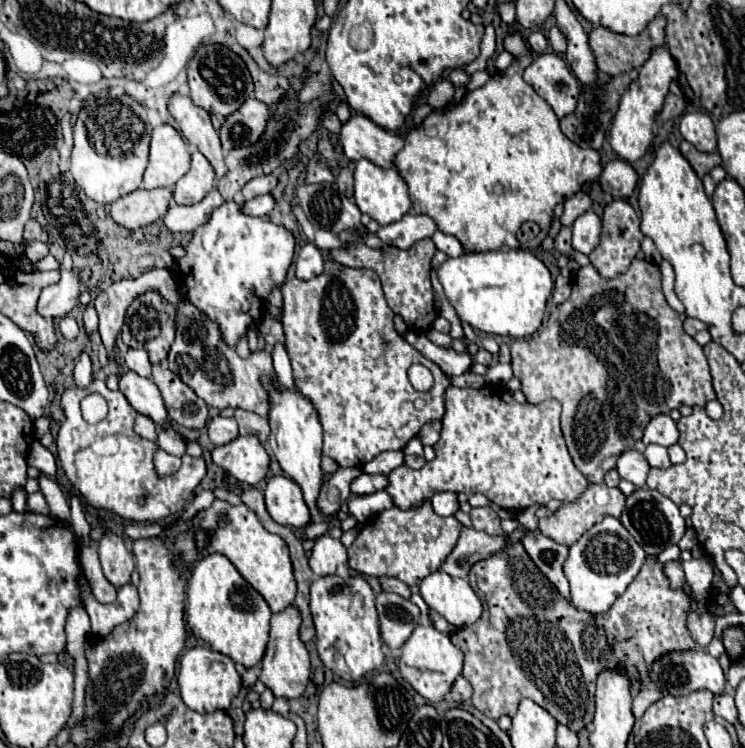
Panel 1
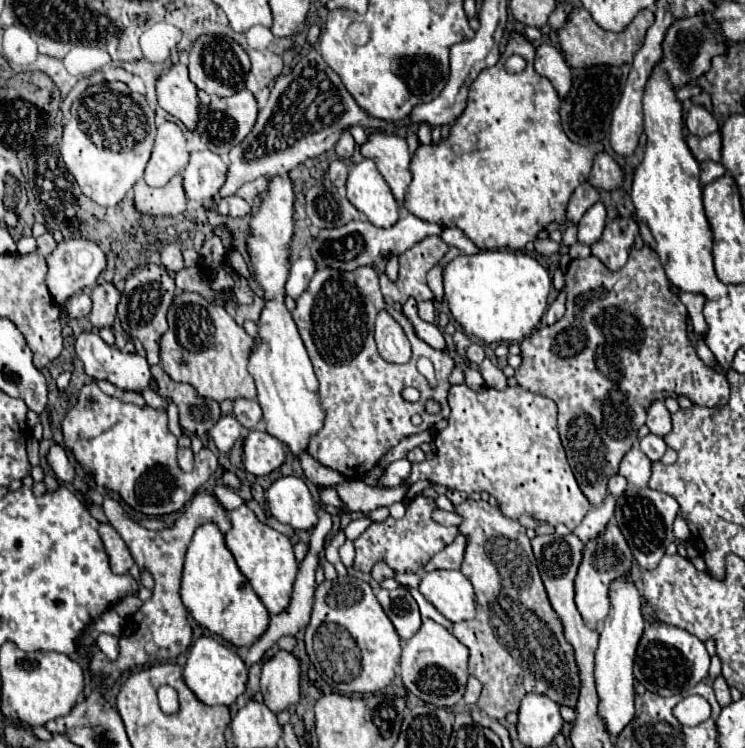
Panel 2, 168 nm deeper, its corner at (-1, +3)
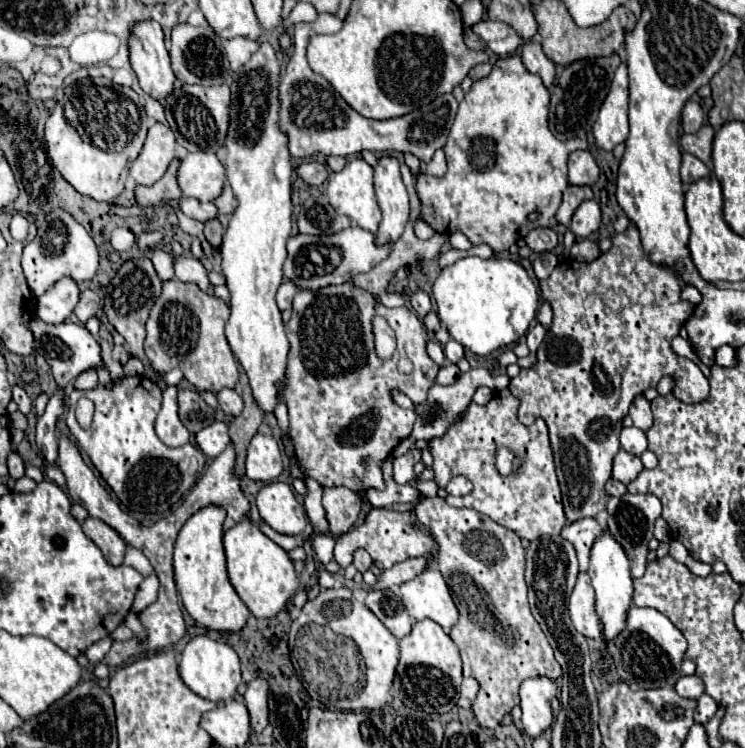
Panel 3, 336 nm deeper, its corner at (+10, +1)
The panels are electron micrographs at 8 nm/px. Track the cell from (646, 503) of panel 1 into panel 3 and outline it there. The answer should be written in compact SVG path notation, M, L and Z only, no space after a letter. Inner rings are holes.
M626 492L620 498L608 500L608 530L610 534L628 550L632 562L632 578L640 578L646 570L646 554L648 542L652 540L654 522L662 512L662 504L654 494L630 494Z

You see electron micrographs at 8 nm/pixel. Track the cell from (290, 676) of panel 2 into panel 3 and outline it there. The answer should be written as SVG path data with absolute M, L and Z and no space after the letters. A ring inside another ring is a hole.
M260 678L250 682L244 700L250 714L252 732L262 732L268 726L268 682L260 682Z

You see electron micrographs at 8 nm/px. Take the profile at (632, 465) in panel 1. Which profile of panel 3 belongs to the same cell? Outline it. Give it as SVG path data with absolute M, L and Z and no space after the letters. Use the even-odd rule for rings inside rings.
M620 450L614 456L614 468L612 468L612 478L614 480L620 480L622 484L630 484L640 474L640 470L644 470L644 466L642 466L638 456L628 454L624 450Z

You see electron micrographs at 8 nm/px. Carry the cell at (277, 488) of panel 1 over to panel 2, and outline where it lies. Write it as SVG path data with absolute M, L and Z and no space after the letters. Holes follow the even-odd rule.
M283 476L265 492L271 514L293 530L311 530L317 524L315 500L297 476Z

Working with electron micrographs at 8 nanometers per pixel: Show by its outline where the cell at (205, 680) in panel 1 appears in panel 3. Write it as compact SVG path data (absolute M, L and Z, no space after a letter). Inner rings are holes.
M196 636L186 644L180 656L180 676L192 692L196 692L198 696L210 702L222 702L222 700L232 698L236 694L238 684L242 682L240 660L234 648L228 646L226 642L218 642L208 636Z

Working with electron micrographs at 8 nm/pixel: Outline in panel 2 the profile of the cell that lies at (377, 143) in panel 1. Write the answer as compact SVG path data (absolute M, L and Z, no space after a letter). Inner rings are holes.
M367 132L365 144L359 146L363 158L371 158L387 184L393 190L393 196L403 202L407 186L411 182L409 174L409 160L411 154L407 150L407 142L403 136L397 134L379 134Z

